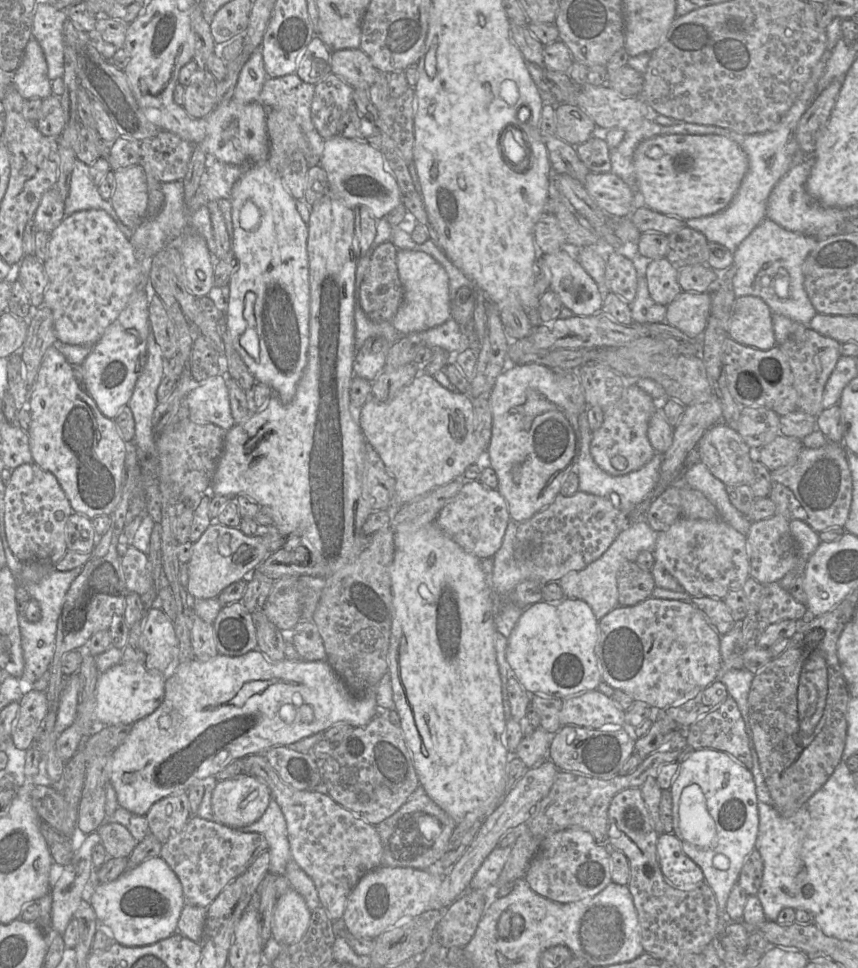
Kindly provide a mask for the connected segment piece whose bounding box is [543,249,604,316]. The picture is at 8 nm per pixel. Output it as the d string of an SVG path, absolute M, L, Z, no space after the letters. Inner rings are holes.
M561 249L544 254L551 272L549 290L557 293L563 305L576 316L590 316L602 309L602 295L596 282L583 269L574 251Z

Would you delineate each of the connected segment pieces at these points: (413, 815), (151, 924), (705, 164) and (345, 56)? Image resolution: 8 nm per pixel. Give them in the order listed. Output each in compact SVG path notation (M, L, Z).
M420 784L394 814L375 825L383 848L381 866L431 870L444 853L456 825Z
M160 856L126 870L114 881L96 883L89 892L89 902L100 926L109 930L115 942L127 947L151 945L175 934L185 906L182 885Z
M718 134L654 136L637 146L633 163L644 205L683 220L724 210L738 191L749 166L743 149Z
M361 48L332 51L331 71L354 89L369 89L380 74Z

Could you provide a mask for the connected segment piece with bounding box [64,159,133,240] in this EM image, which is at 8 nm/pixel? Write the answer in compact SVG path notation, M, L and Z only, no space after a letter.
M76 159L69 194L65 199L65 217L75 212L89 209L102 209L107 212L125 237L129 240L131 239L133 230L121 222L110 200L104 200L101 197L98 186L91 179L90 167Z

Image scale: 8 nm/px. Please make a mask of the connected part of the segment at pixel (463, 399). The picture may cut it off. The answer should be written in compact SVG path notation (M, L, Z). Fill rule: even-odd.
M423 372L390 401L381 402L369 397L359 410L359 425L366 442L377 451L395 479L394 503L399 506L455 479L461 479L465 469L471 464L482 462L486 454L485 450L479 448L475 436L472 398L458 391L447 390L432 375Z

